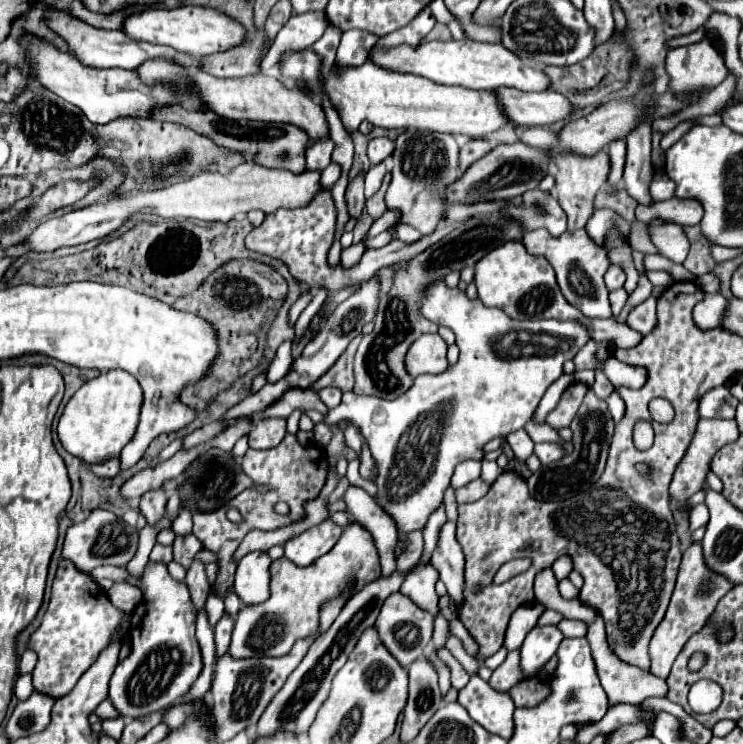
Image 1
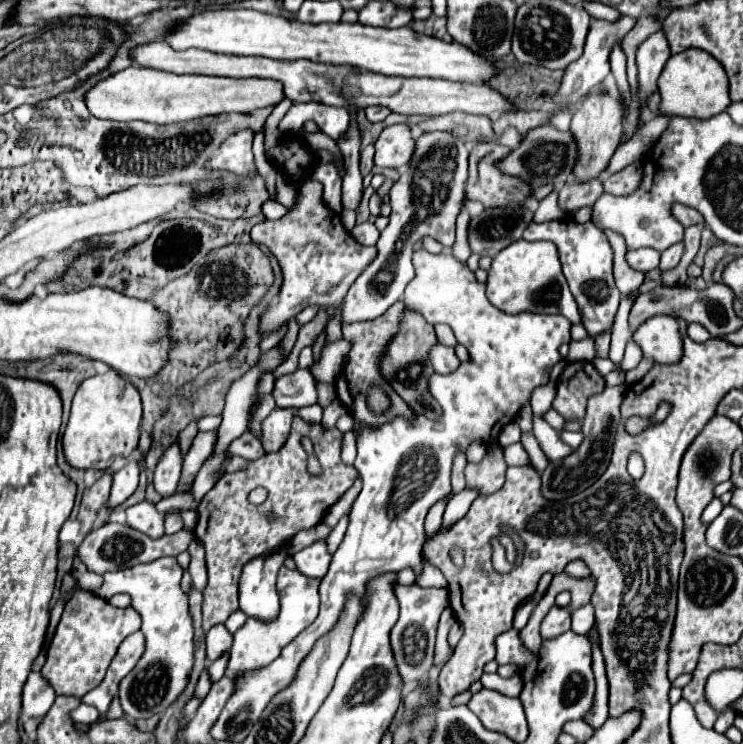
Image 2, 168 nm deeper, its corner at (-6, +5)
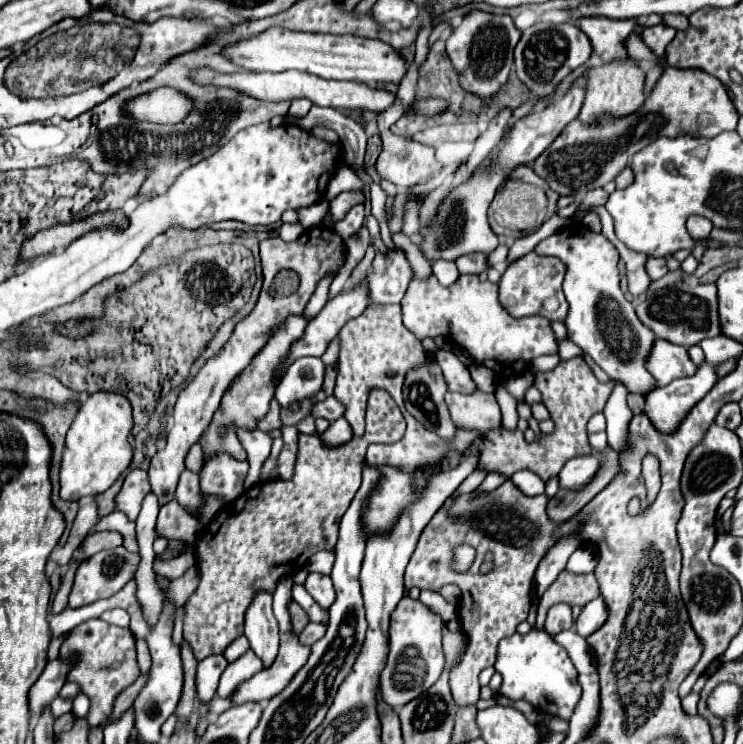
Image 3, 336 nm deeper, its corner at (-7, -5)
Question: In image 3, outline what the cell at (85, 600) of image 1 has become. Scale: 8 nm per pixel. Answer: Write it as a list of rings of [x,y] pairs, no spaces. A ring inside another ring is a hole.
[[[99,618],[87,620],[79,624],[77,628],[71,630],[69,638],[63,642],[61,648],[61,658],[67,658],[69,652],[81,652],[79,664],[69,672],[67,680],[73,680],[81,686],[81,692],[85,692],[91,700],[91,708],[85,716],[91,728],[101,726],[113,712],[113,702],[121,690],[131,686],[141,670],[137,666],[137,656],[135,656],[135,636],[129,628],[119,628],[111,626]]]

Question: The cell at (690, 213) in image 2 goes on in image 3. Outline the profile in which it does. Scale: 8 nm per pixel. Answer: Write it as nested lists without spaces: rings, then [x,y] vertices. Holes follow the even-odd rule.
[[[689,216],[687,218],[687,232],[693,240],[697,238],[703,238],[703,236],[709,236],[713,230],[713,222],[703,218],[703,216]]]

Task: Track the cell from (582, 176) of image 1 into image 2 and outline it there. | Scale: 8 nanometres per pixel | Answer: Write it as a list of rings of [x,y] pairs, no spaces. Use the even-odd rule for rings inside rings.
[[[588,94],[582,108],[572,116],[572,138],[576,140],[578,146],[578,158],[572,170],[574,180],[580,182],[588,182],[594,178],[600,178],[600,174],[608,168],[610,158],[620,142],[622,136],[622,122],[624,122],[624,112],[622,112],[622,104],[618,102],[618,98],[614,94]]]

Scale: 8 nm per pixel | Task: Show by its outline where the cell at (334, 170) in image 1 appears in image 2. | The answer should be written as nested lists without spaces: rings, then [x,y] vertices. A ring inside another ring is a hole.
[[[316,164],[308,176],[310,180],[318,180],[324,186],[324,202],[334,210],[340,212],[340,190],[342,190],[342,178],[336,172],[334,166],[320,166]]]

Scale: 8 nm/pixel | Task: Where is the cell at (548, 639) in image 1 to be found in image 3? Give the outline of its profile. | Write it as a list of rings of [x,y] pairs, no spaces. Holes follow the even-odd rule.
[[[555,604],[549,608],[547,612],[547,620],[545,620],[545,630],[549,634],[557,634],[561,630],[567,630],[573,626],[573,616],[571,616],[571,606],[569,604]]]

